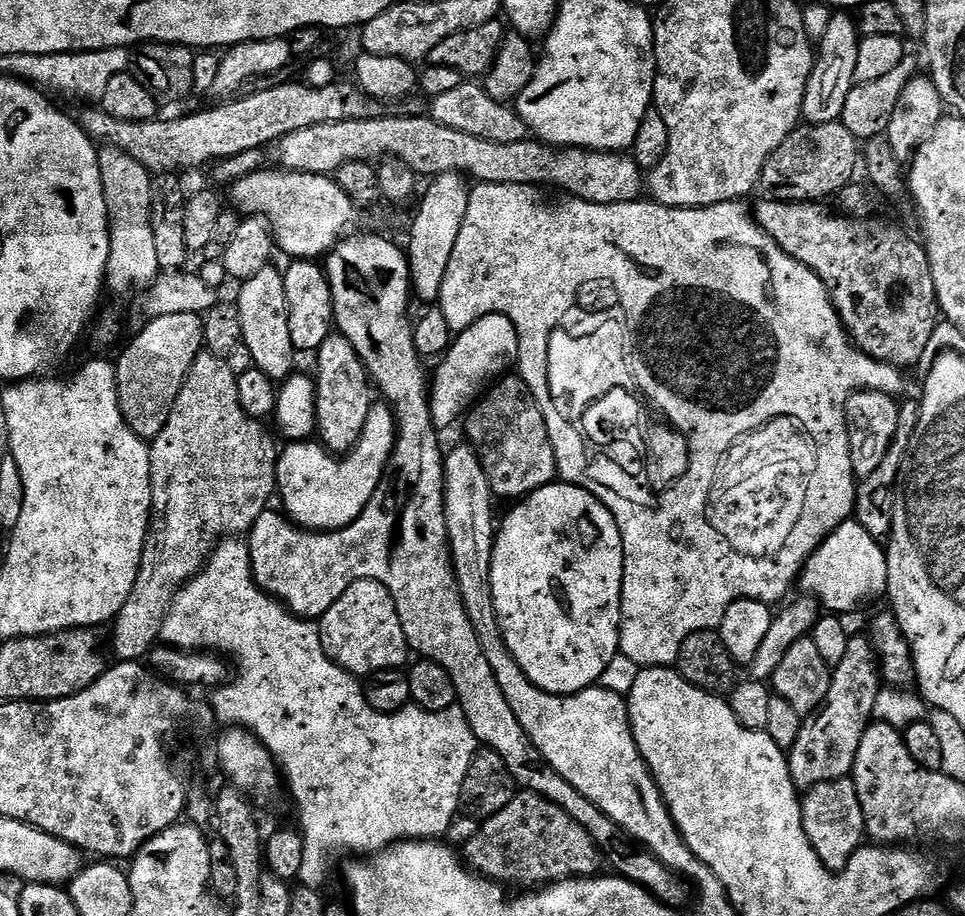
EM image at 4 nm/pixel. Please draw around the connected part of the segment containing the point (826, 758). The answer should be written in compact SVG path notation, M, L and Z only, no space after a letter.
M853 635L842 662L832 668L830 690L824 703L803 721L797 741L787 753L788 769L797 789L807 790L822 782L851 777L862 734L873 723L875 699L882 687L880 666L871 639Z

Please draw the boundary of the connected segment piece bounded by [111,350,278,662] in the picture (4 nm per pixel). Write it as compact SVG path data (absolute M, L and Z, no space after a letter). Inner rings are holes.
M201 351L190 366L182 390L174 402L174 410L170 410L170 418L166 426L162 426L162 434L150 441L148 457L152 479L152 522L148 525L148 537L144 540L130 598L126 598L111 625L112 652L117 661L143 661L157 647L172 599L203 569L210 555L210 546L221 538L240 538L251 532L254 522L258 522L262 513L269 511L271 504L268 503L277 495L277 437L272 437L261 421L251 420L246 410L242 410L238 402L236 377L230 372L227 359Z

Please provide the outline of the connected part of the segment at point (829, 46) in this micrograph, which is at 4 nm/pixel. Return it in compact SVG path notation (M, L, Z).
M833 13L825 37L816 46L816 57L804 95L803 119L810 124L837 123L853 85L855 67L858 66L858 46L862 39L857 21L849 13Z

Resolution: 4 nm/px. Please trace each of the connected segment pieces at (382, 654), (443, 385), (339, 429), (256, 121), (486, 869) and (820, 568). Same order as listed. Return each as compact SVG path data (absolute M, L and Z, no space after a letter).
M356 580L318 623L324 653L357 678L367 678L373 672L391 668L400 670L409 663L408 639L402 630L394 598L377 580Z
M486 314L474 321L469 328L459 333L453 339L452 347L444 353L440 364L436 368L436 376L430 380L430 399L432 401L432 420L436 423L437 429L448 428L456 419L459 421L475 405L476 401L484 395L486 389L493 382L500 379L513 367L518 358L518 330L510 318L502 314Z
M339 334L328 336L326 342L322 342L322 346L315 353L314 359L319 443L333 454L347 454L362 438L362 430L366 430L366 418L370 418L370 410L374 403L374 388L370 383L368 370L354 346L350 346L350 342Z
M291 82L275 86L272 90L249 91L247 95L217 103L220 104L217 108L208 108L193 116L177 115L170 121L157 118L146 122L122 122L106 114L99 106L88 106L78 116L78 123L93 141L109 148L122 149L130 154L130 158L142 162L142 166L146 166L153 174L181 174L192 169L203 169L204 164L208 166L248 150L267 149L268 144L275 145L286 134L294 134L294 130L306 130L306 126L367 120L373 115L374 108L368 95L352 82L337 82L321 88L311 88L303 82Z
M523 790L517 791L514 799L507 806L502 806L498 814L481 823L478 834L462 845L462 856L467 867L484 879L494 880L501 886L517 884L520 890L536 890L541 886L557 884L559 880L595 876L602 865L594 838L590 838L590 834L586 834L586 830L582 830L582 826L578 826L578 822L574 822L566 810L562 810L562 806L554 806L554 802Z
M849 518L842 523L816 548L811 558L804 564L798 581L805 595L815 598L827 611L831 613L846 616L846 613L858 609L864 604L870 603L880 597L888 588L888 560L887 553L883 545L876 541L864 527L861 526L854 518Z

